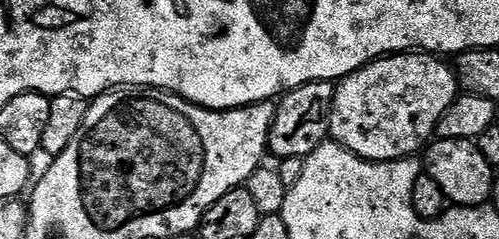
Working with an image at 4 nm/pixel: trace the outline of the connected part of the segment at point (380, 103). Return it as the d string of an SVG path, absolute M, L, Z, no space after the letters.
M401 53L375 59L362 69L339 80L334 87L332 112L328 118L331 138L351 151L357 160L369 159L369 164L395 163L423 152L436 135L436 127L458 98L458 75L443 58L432 53Z

